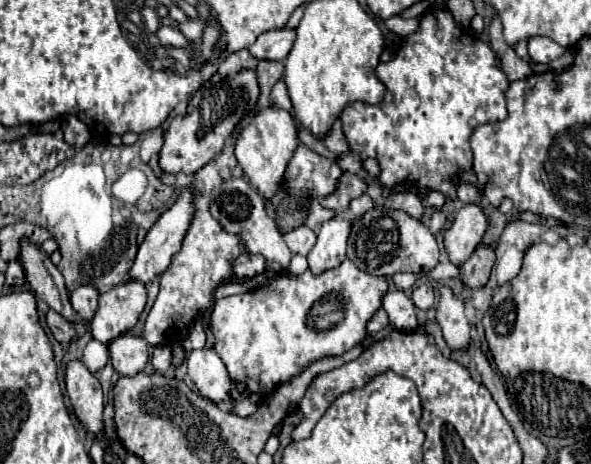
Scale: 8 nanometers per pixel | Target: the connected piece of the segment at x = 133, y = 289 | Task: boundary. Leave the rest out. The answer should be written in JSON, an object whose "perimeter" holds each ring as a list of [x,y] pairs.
{"perimeter":[[[126,281],[98,299],[98,311],[90,321],[94,339],[110,343],[122,333],[130,331],[146,307],[146,285],[140,281]]]}

